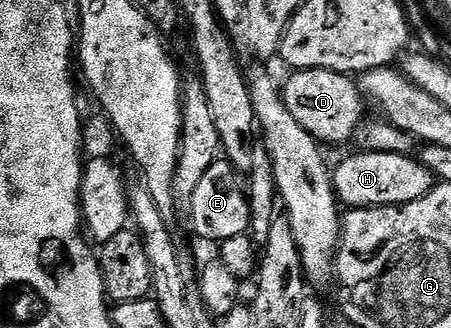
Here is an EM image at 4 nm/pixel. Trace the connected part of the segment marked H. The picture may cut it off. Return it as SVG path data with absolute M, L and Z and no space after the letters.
M356 152L332 172L333 189L346 208L406 205L432 191L435 178L416 156L408 153Z

